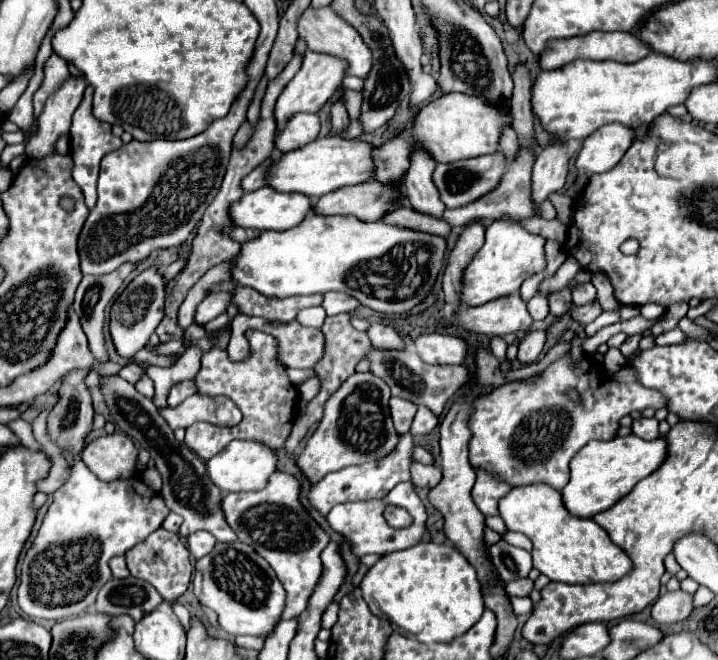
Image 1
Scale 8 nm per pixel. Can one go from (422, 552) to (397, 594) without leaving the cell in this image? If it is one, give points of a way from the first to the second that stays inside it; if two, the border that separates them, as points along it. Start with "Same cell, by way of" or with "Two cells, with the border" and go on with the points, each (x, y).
Same cell, by way of (397, 591)

